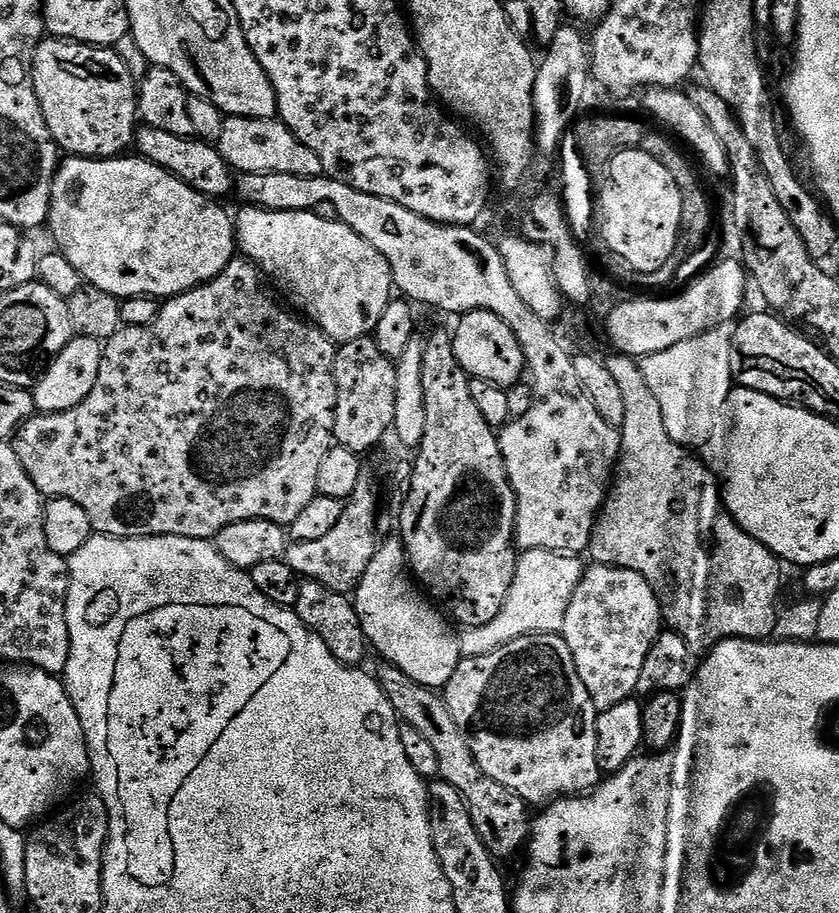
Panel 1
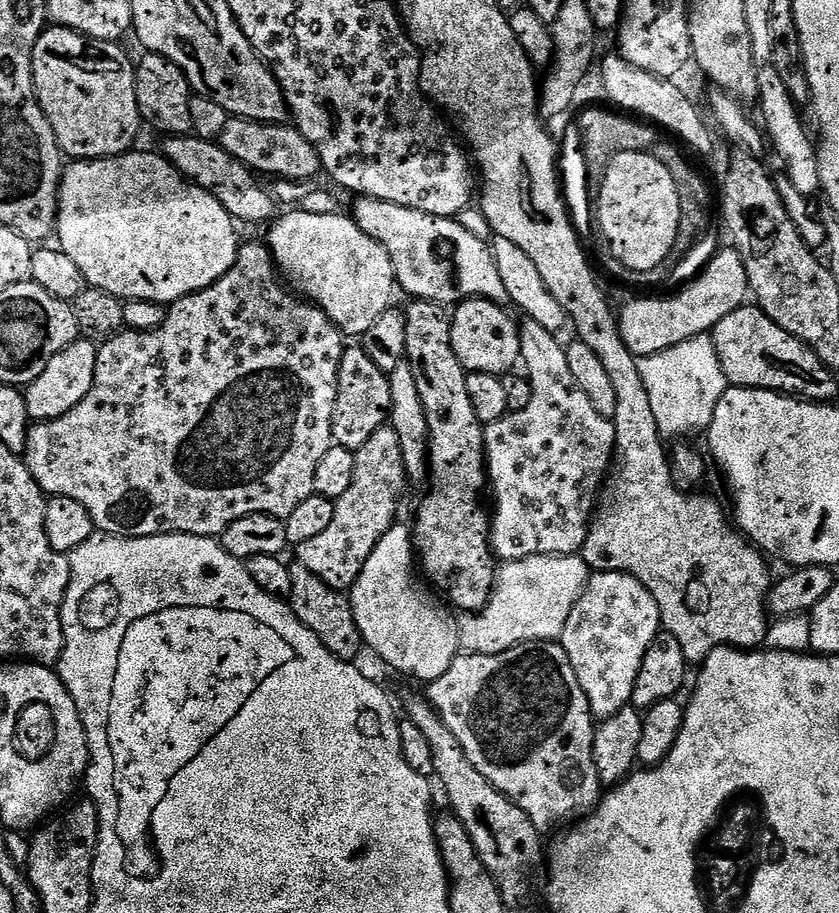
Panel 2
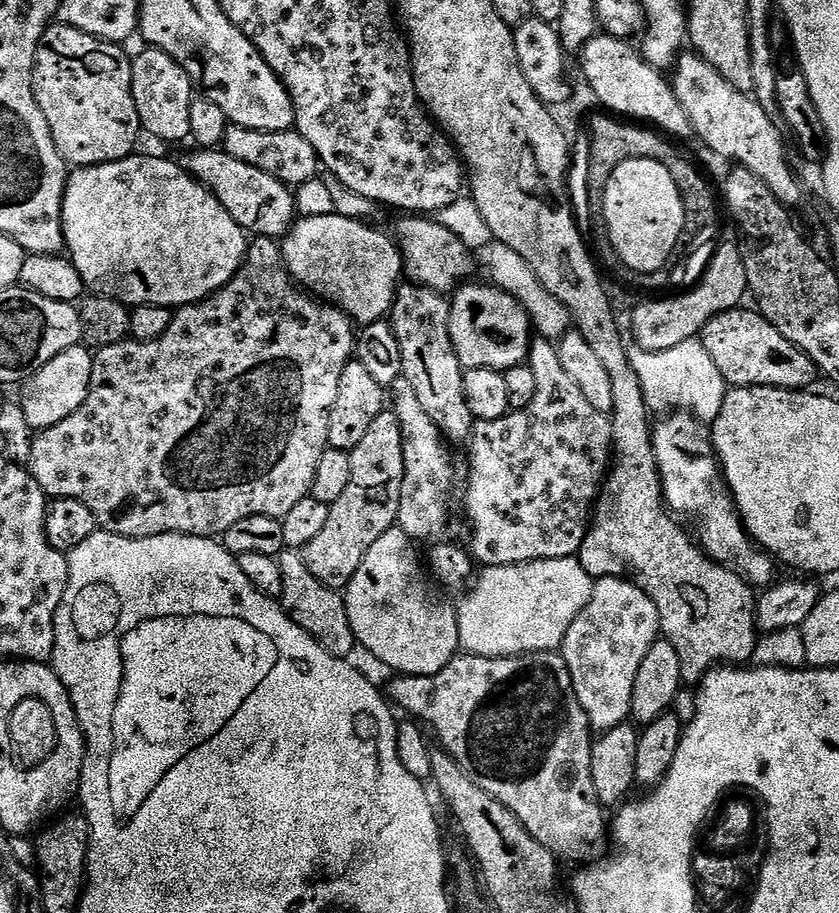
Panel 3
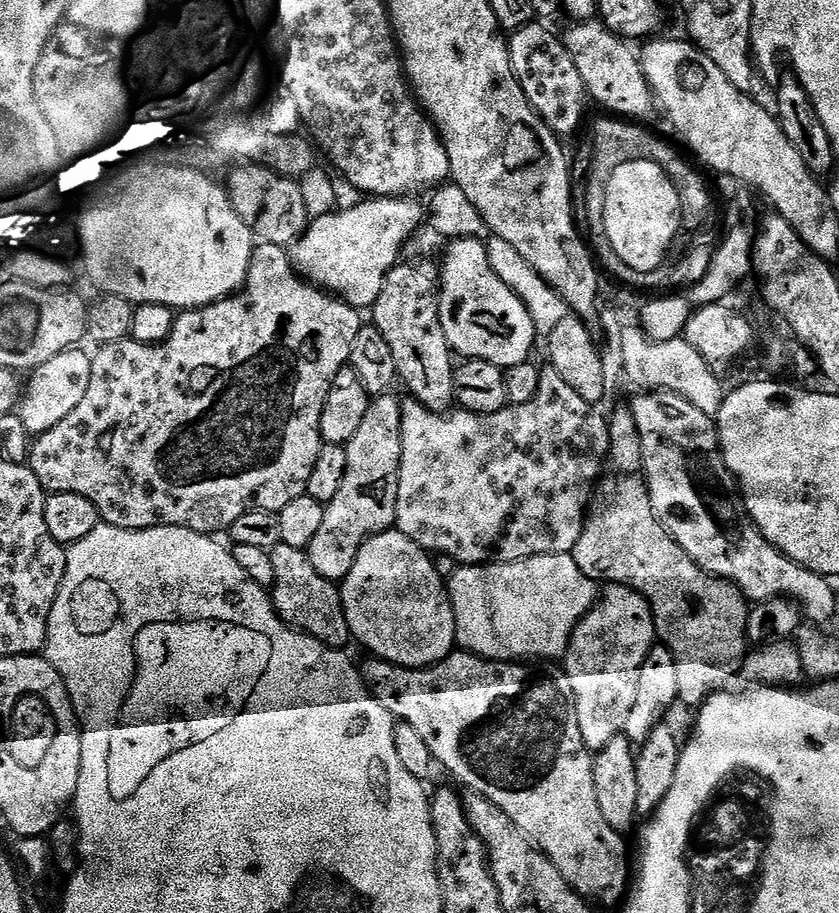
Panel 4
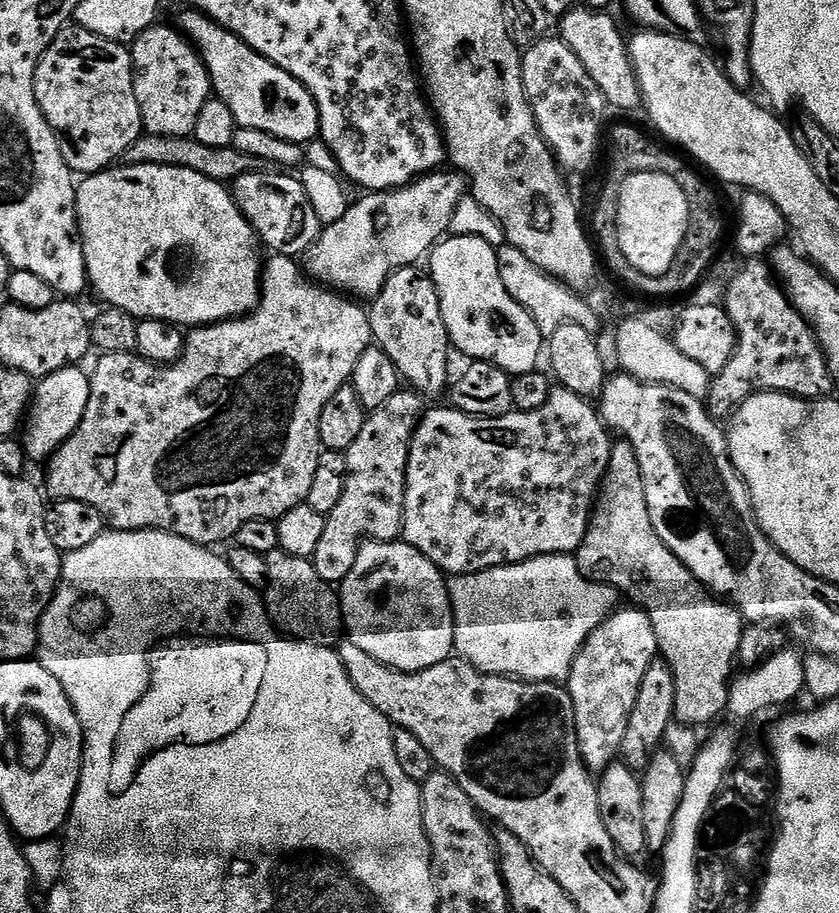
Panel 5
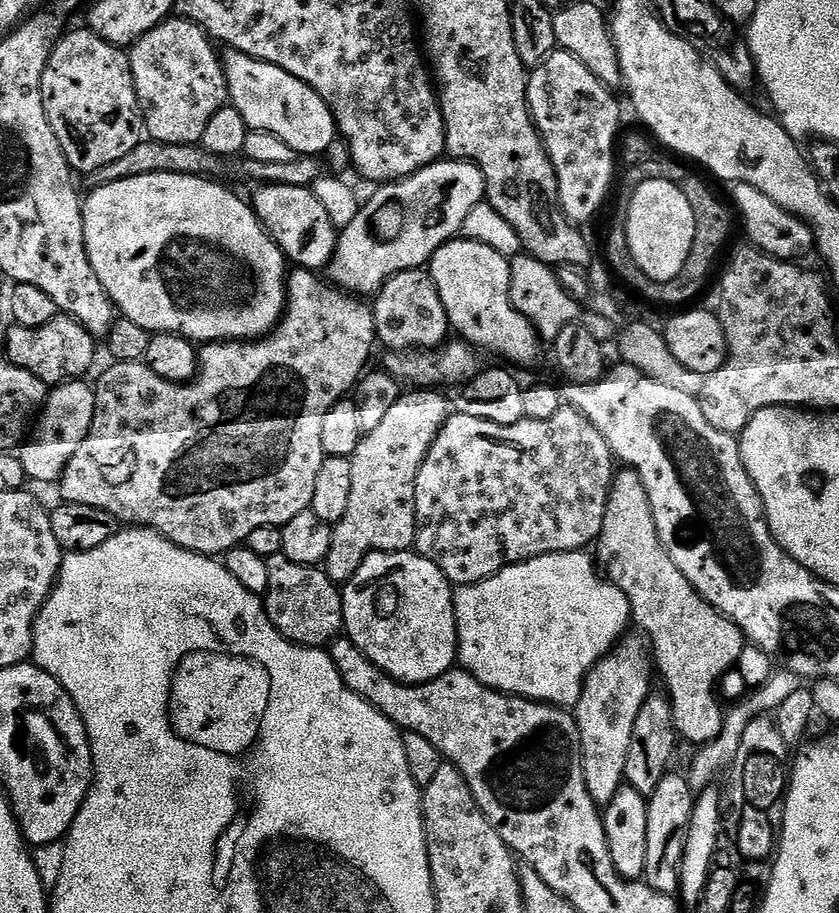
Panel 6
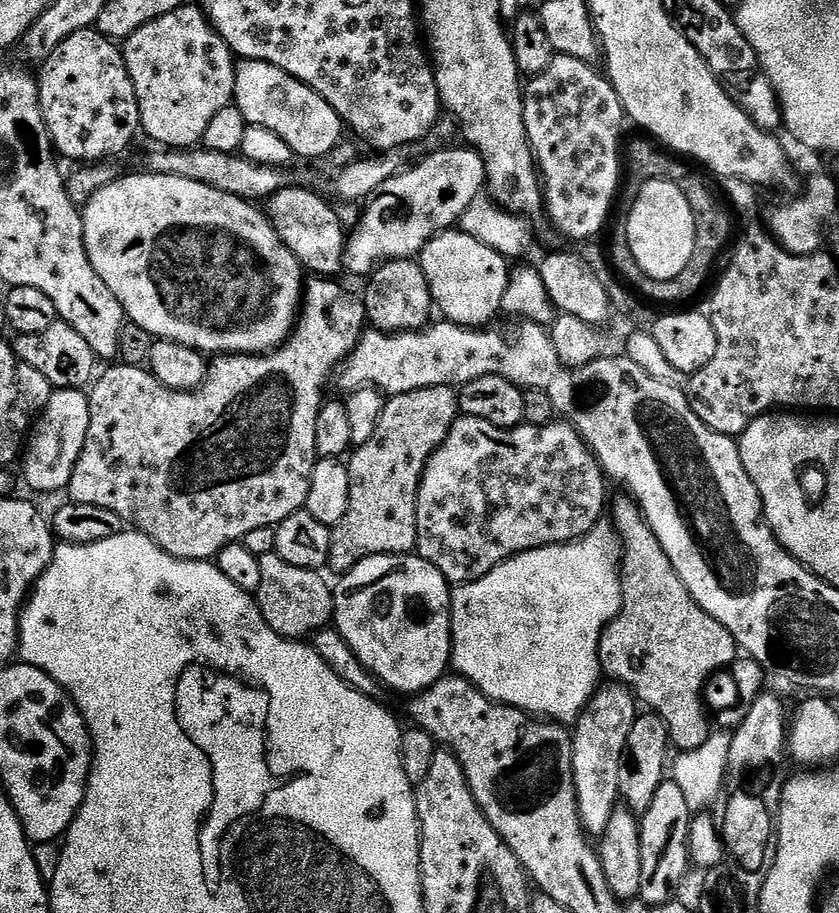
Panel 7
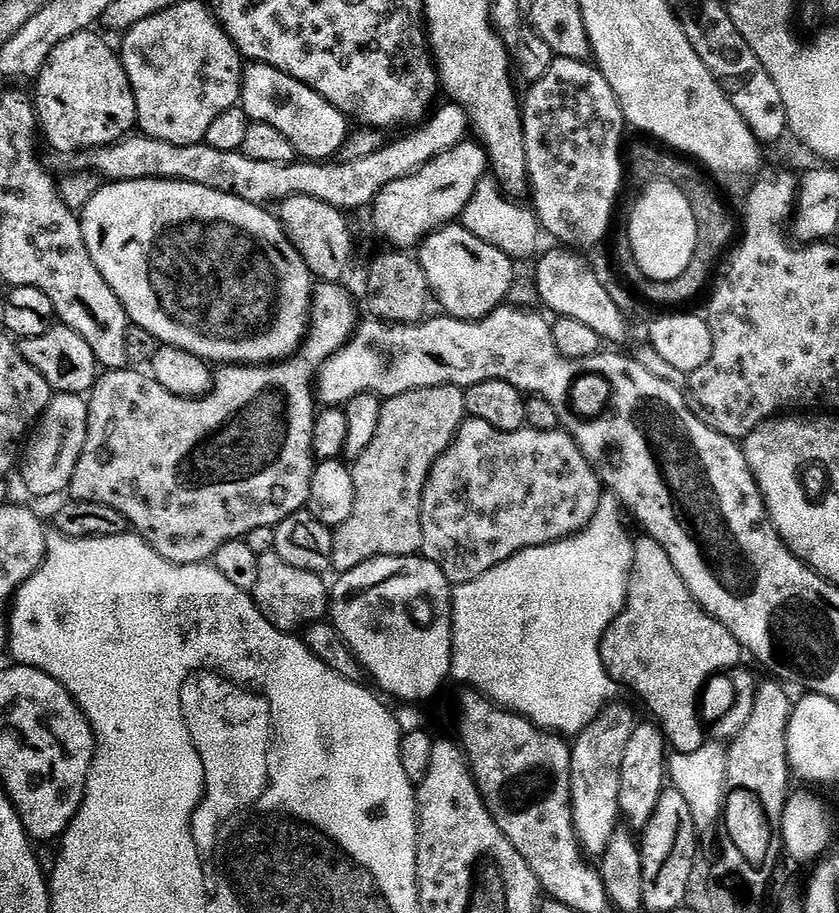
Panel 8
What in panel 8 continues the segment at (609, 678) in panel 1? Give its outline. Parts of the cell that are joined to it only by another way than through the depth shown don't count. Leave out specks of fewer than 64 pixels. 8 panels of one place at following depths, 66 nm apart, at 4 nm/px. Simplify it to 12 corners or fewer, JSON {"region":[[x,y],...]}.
{"region":[[609,706],[571,741],[579,847],[618,831],[620,763],[634,719]]}

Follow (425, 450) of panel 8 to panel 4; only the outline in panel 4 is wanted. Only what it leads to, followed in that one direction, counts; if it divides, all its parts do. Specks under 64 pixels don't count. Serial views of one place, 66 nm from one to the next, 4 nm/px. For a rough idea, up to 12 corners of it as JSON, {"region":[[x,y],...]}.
{"region":[[380,398],[346,445],[344,488],[308,560],[343,582],[396,523],[400,404]]}

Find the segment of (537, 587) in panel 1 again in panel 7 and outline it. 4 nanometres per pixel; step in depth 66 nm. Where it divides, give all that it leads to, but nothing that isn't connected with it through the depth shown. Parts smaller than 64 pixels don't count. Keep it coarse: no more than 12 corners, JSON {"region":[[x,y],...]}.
{"region":[[601,522],[568,574],[452,588],[455,675],[575,722],[602,680],[622,547]]}

